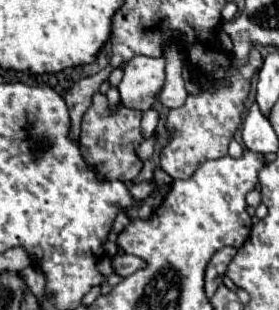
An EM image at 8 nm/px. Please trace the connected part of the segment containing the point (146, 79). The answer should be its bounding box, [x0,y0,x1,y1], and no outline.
[119,55,165,111]

